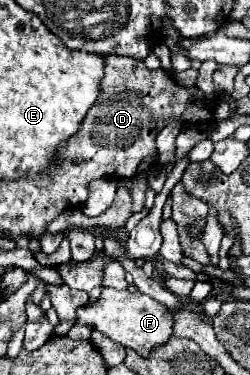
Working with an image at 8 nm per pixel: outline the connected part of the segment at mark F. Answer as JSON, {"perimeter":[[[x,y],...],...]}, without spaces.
{"perimeter":[[[104,287],[100,301],[96,305],[86,305],[76,315],[80,323],[90,325],[92,329],[108,335],[112,341],[128,349],[134,349],[140,357],[150,357],[150,353],[156,347],[168,343],[168,339],[172,337],[172,327],[174,327],[172,311],[164,303],[152,299],[150,295],[118,291],[112,287]]]}

